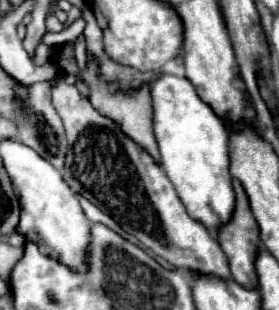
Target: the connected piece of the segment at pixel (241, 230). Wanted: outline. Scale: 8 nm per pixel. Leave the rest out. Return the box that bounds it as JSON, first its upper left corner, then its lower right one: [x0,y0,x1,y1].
[217,179,261,287]

